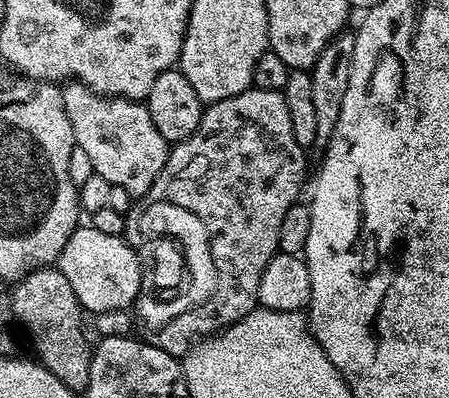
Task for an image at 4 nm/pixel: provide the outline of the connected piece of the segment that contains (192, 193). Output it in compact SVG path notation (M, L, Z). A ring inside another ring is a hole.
M254 86L237 93L237 97L210 104L203 112L199 128L185 141L174 144L168 150L165 169L161 169L157 181L153 181L149 193L140 198L137 205L151 207L158 205L159 201L173 201L177 209L191 213L203 227L207 253L215 253L217 257L221 285L225 291L219 291L215 297L205 297L207 307L179 317L161 333L157 346L165 349L165 353L176 357L186 356L193 341L232 327L250 311L256 310L261 273L265 273L265 265L269 265L271 258L279 251L281 220L285 212L301 199L299 190L303 187L303 174L307 171L307 159L303 155L306 155L305 149L297 145L297 137L293 137L293 121L289 121L289 105L283 92L266 91Z

